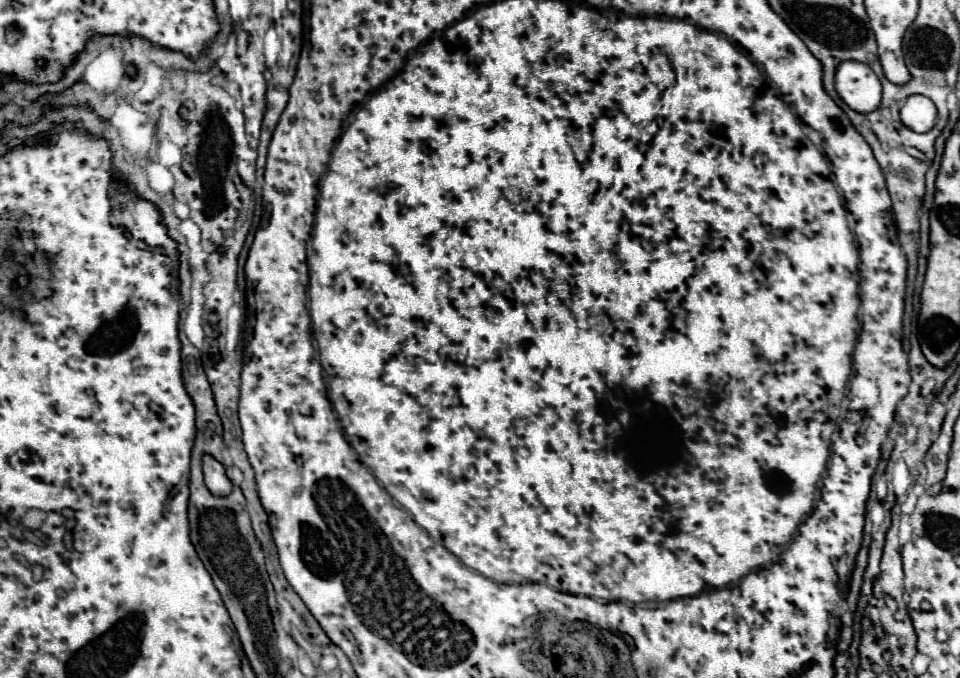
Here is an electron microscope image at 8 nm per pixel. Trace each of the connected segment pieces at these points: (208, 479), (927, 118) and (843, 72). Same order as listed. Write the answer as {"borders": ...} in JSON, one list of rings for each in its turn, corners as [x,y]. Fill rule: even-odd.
{"borders":[[[[211,455],[203,457],[203,475],[205,475],[205,485],[213,495],[225,497],[231,493],[233,483],[225,475],[225,467],[215,457]]],[[[911,95],[901,107],[901,121],[905,127],[917,133],[927,133],[937,119],[937,107],[925,95]]],[[[843,61],[835,71],[839,97],[857,113],[871,113],[881,105],[881,81],[867,63]]]]}

